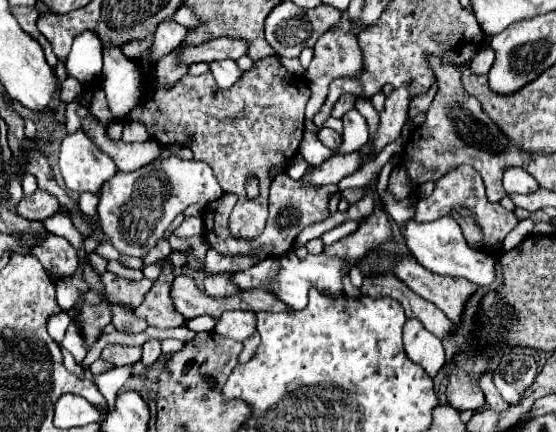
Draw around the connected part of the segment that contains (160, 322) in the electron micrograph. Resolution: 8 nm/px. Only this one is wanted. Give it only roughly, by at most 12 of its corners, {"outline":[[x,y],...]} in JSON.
{"outline":[[163,262],[161,276],[145,294],[135,316],[155,328],[183,326],[173,308],[169,286],[173,266]]}

